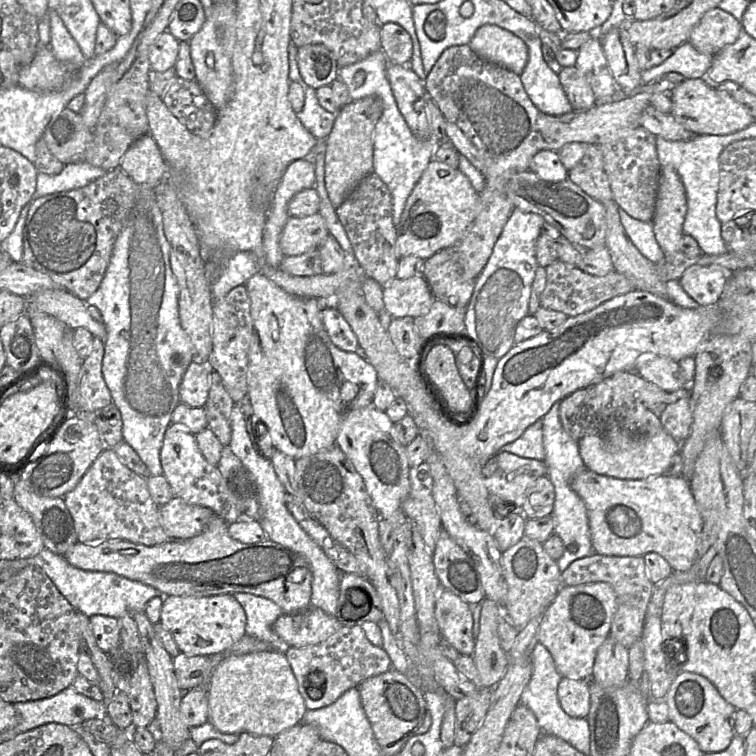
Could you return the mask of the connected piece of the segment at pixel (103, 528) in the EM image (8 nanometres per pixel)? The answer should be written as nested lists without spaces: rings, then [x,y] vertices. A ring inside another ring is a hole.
[[[105,447],[77,486],[63,498],[80,543],[127,540],[154,546],[171,540],[160,524],[160,506],[152,499],[146,479],[122,463],[113,448]]]

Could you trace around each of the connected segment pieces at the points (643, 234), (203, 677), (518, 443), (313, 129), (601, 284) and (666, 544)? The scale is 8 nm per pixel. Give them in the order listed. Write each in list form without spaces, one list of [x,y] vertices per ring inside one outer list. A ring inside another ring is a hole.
[[[620,207],[618,213],[625,234],[641,255],[653,264],[661,261],[664,253],[655,238],[652,223],[634,219]]]
[[[179,652],[172,660],[174,674],[182,691],[203,688],[215,669],[209,656],[190,656]]]
[[[542,419],[537,420],[518,439],[502,446],[498,453],[509,452],[522,458],[544,461],[542,425]]]
[[[305,86],[305,101],[303,109],[297,116],[303,126],[318,139],[316,146],[305,159],[314,163],[321,152],[326,152],[326,138],[330,135],[337,114],[323,109],[317,99],[316,89]]]
[[[556,260],[545,268],[546,284],[540,296],[540,306],[574,317],[588,312],[602,303],[635,290],[634,283],[619,272],[613,270],[605,276],[598,277],[585,273],[577,266]]]
[[[585,469],[571,479],[570,486],[585,504],[594,553],[643,557],[655,552],[677,572],[687,571],[694,564],[704,520],[685,477],[622,480]]]

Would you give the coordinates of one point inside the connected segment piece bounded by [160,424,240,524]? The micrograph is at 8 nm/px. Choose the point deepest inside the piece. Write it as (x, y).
(194, 480)

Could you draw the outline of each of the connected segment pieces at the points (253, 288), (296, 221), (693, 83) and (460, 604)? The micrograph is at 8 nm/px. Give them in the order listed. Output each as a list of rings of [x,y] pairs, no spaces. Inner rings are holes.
[[[255,273],[245,284],[250,298],[253,339],[249,350],[247,395],[253,407],[252,428],[265,424],[273,447],[294,460],[336,445],[344,417],[351,411],[372,404],[378,375],[373,365],[356,352],[339,349],[331,341],[321,320],[317,298],[292,295],[264,274]]]
[[[319,213],[306,217],[291,216],[280,236],[280,249],[284,256],[299,256],[317,249],[329,234]]]
[[[702,78],[685,79],[673,86],[671,101],[674,119],[695,135],[728,135],[745,129],[755,121],[743,104]]]
[[[445,589],[437,594],[434,615],[440,636],[454,647],[459,654],[472,656],[476,642],[472,633],[472,606]]]

